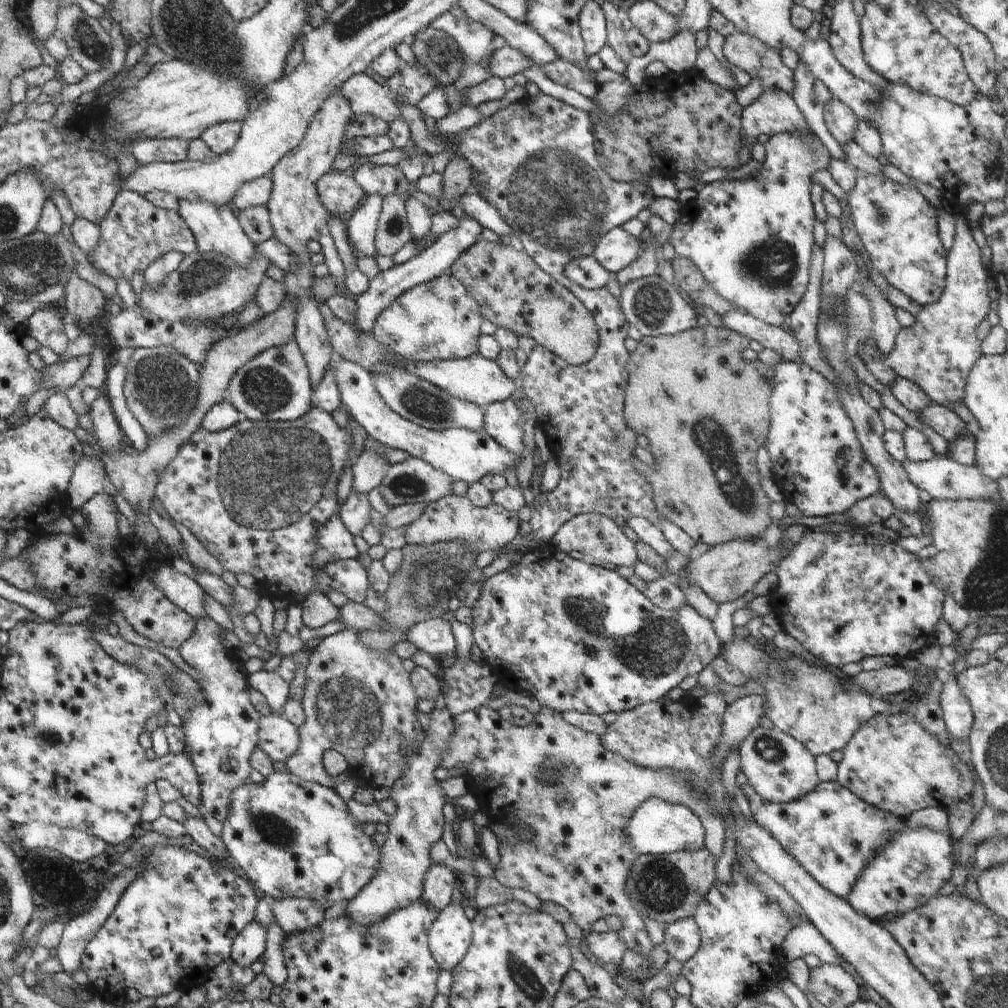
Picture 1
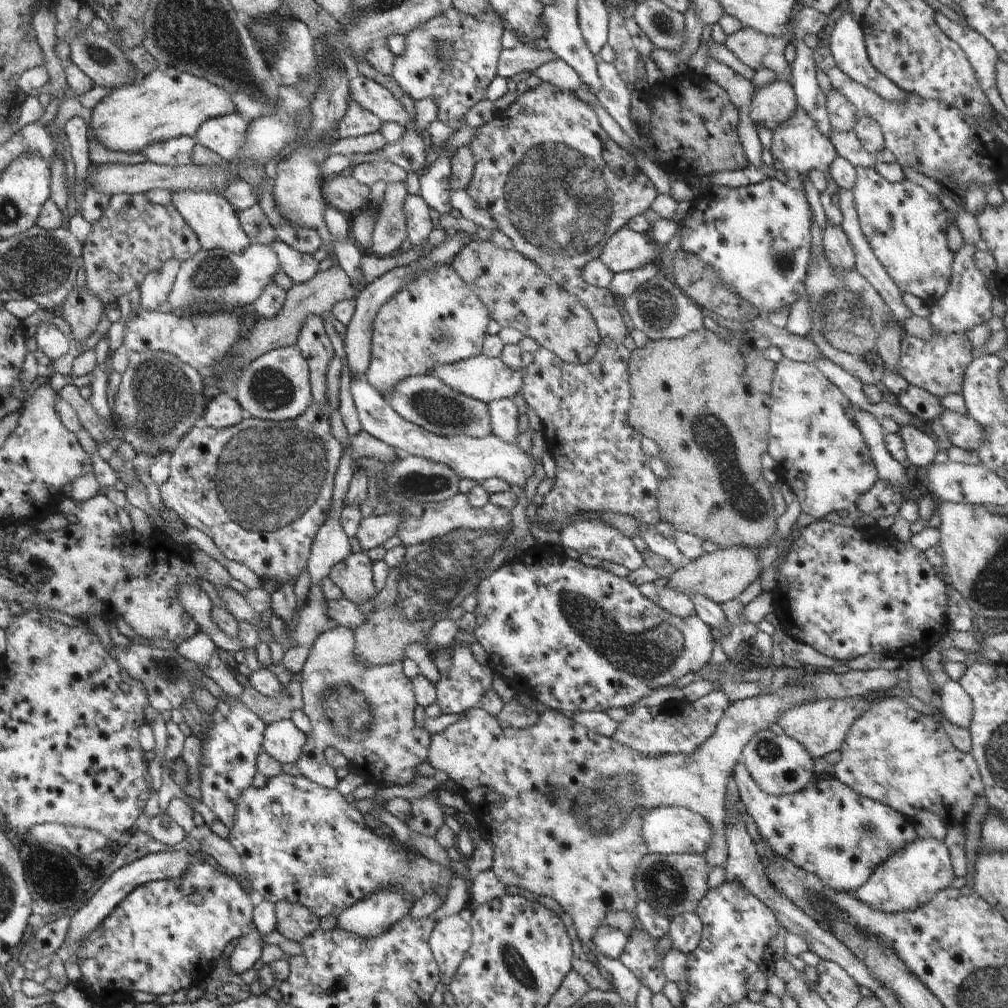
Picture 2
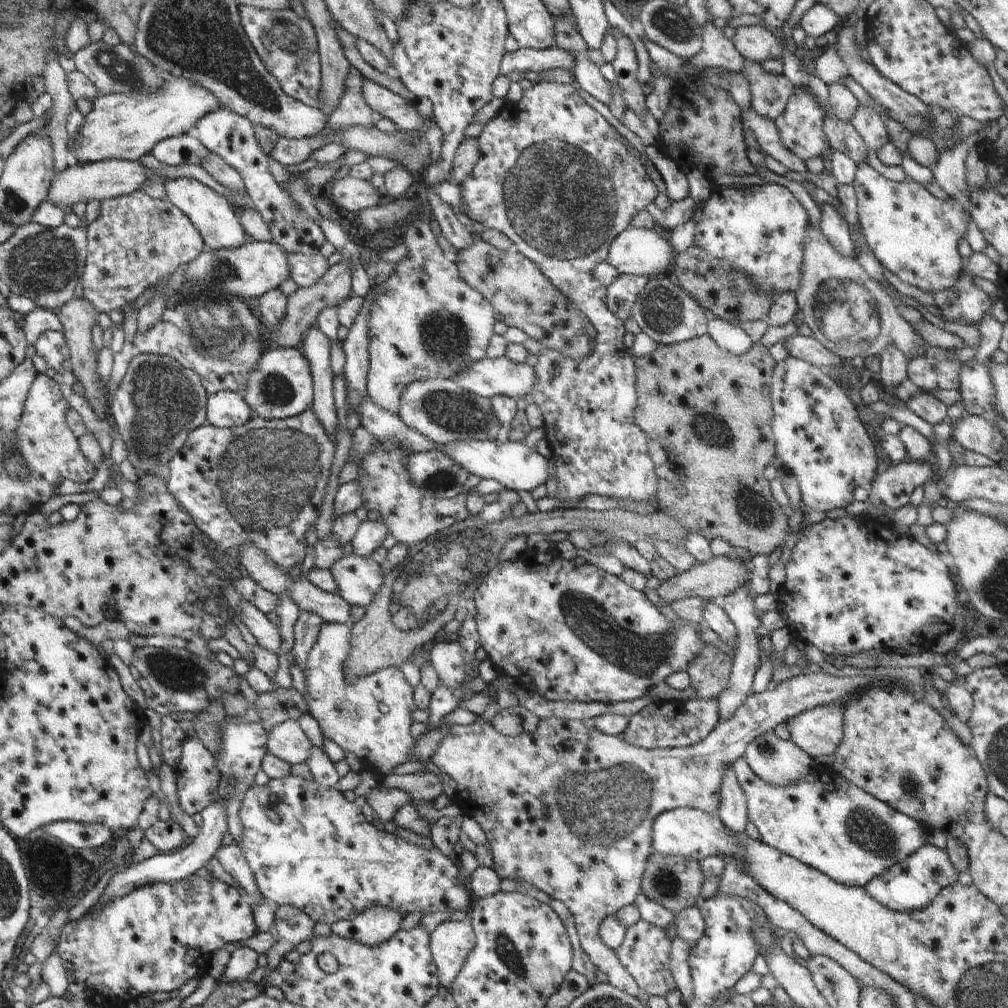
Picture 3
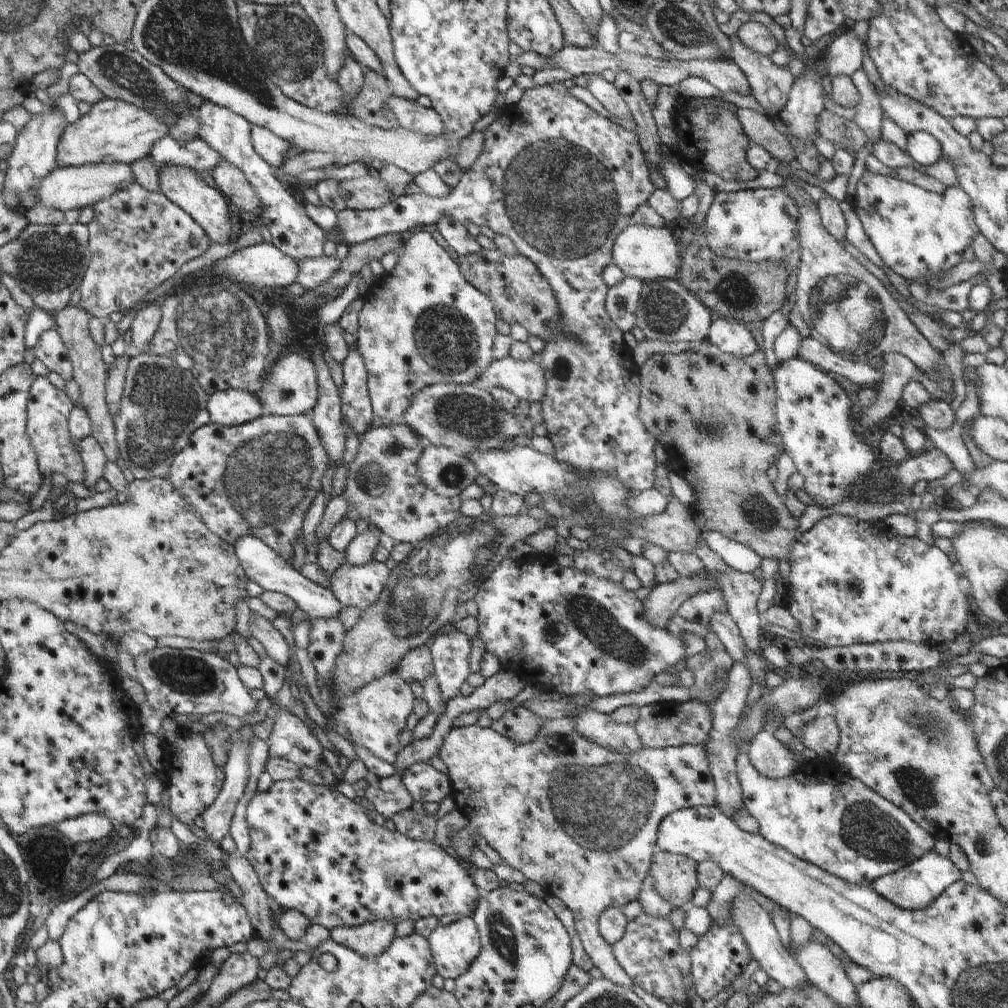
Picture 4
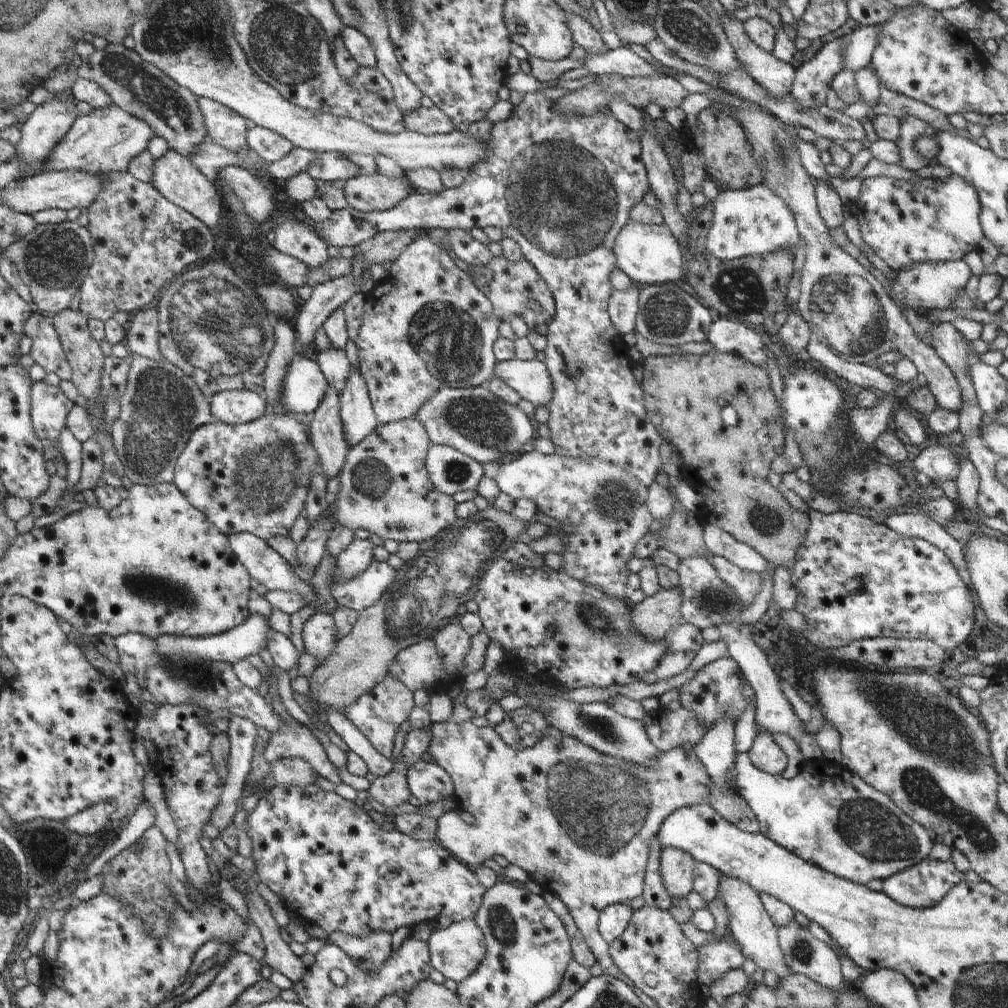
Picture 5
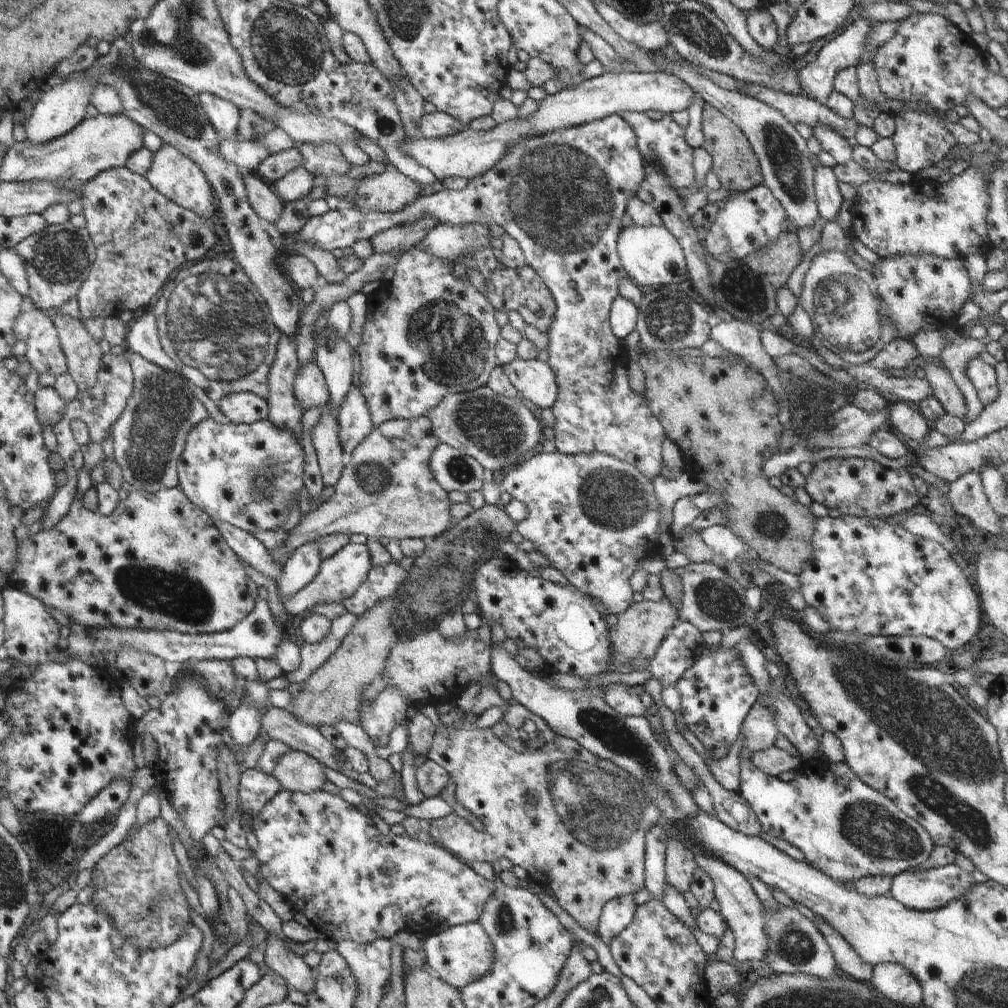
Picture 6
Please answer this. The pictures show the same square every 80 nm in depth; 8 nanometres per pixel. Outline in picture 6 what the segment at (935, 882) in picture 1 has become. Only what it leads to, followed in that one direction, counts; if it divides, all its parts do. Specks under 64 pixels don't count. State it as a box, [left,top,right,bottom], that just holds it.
[888,864,975,911]

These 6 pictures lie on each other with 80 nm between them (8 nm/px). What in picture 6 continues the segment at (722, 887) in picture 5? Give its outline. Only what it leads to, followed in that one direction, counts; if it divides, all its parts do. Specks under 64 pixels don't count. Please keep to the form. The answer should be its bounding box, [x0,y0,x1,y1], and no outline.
[688,846,770,962]

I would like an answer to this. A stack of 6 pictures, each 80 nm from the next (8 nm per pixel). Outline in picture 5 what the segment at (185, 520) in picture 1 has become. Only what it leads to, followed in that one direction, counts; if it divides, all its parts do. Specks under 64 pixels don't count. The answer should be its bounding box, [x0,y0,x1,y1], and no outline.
[174,411,397,611]

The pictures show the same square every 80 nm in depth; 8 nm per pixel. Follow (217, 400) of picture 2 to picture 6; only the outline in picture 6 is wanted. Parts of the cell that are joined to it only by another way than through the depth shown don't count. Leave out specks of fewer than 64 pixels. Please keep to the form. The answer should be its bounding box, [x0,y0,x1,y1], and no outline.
[217,393,269,425]

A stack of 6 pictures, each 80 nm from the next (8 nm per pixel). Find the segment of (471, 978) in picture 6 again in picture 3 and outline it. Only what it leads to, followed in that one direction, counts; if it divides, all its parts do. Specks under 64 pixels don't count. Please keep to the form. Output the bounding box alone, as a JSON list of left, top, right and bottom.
[430,921,476,988]

